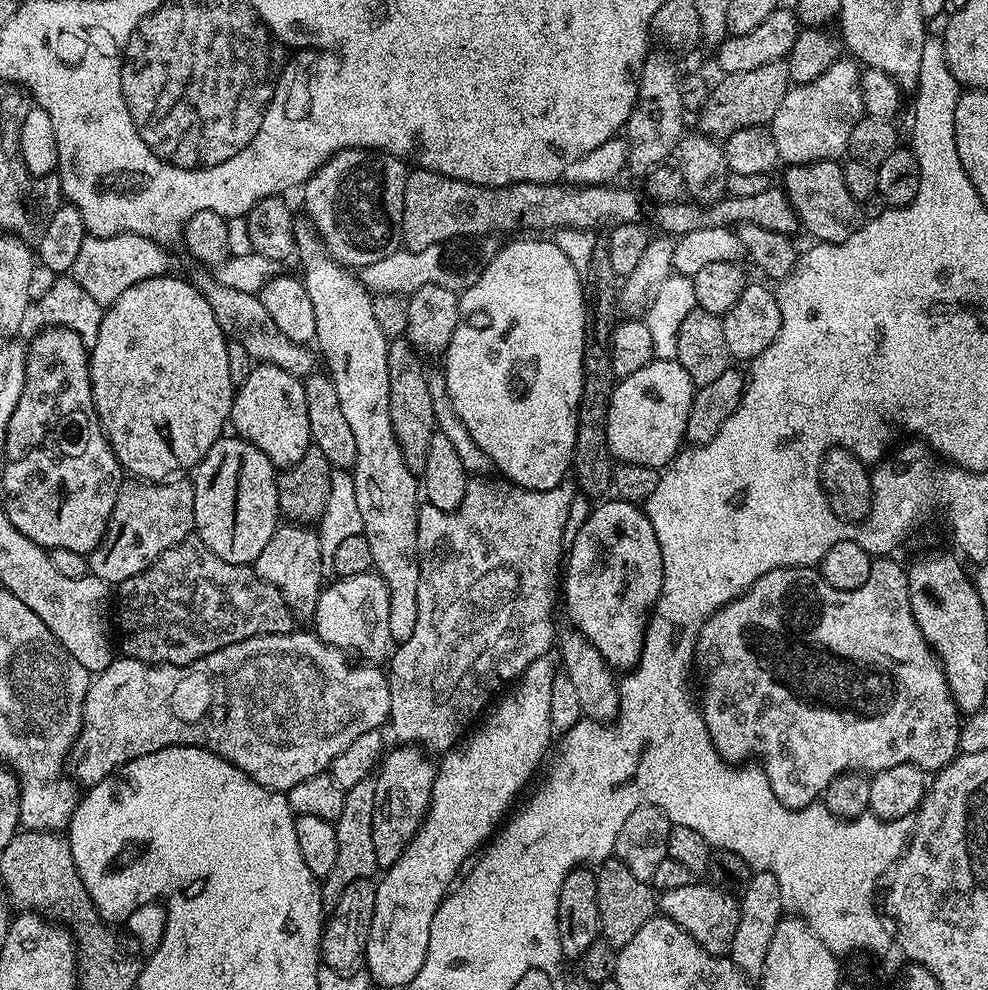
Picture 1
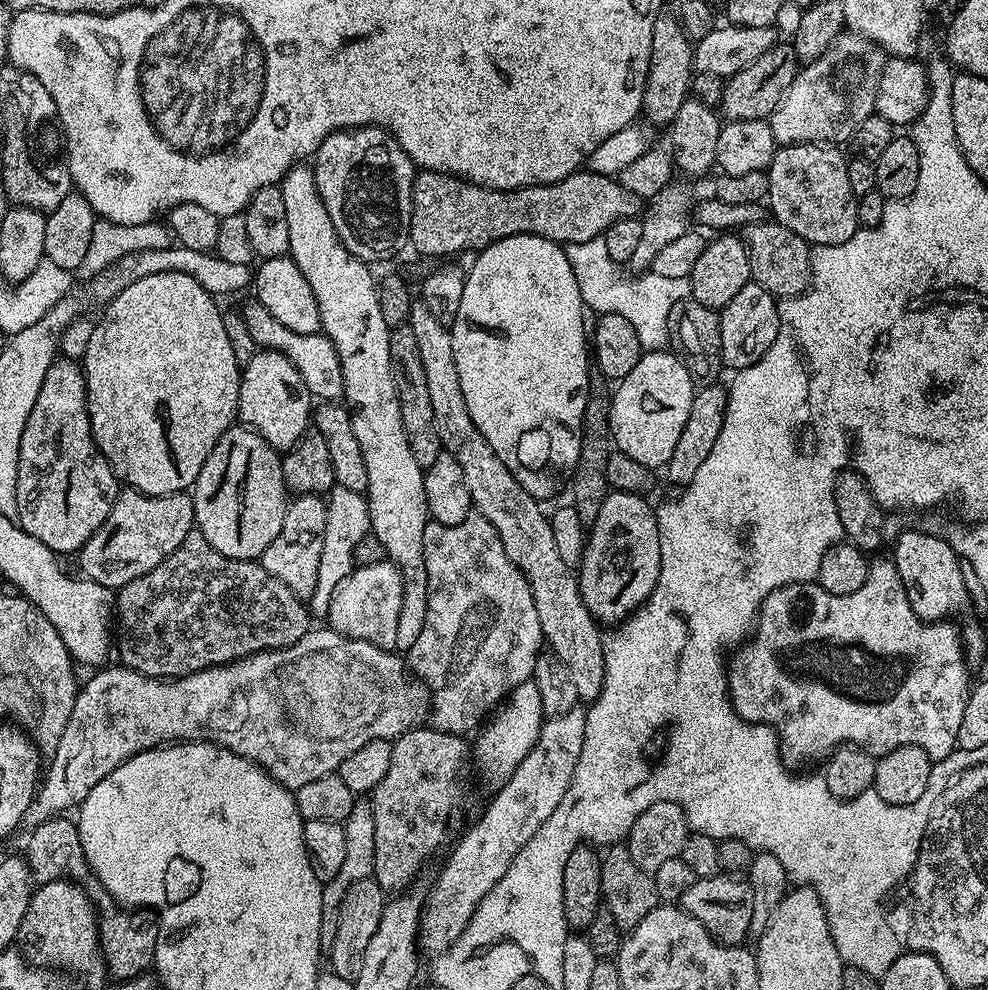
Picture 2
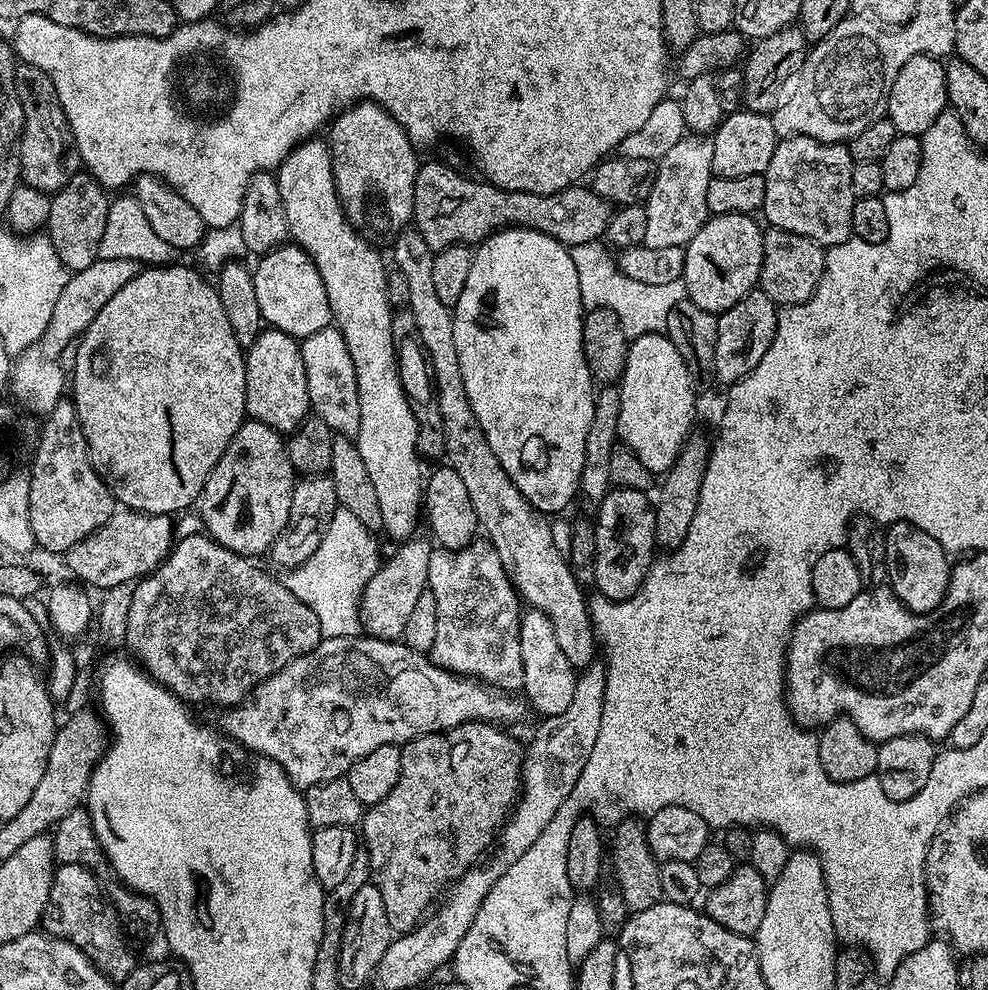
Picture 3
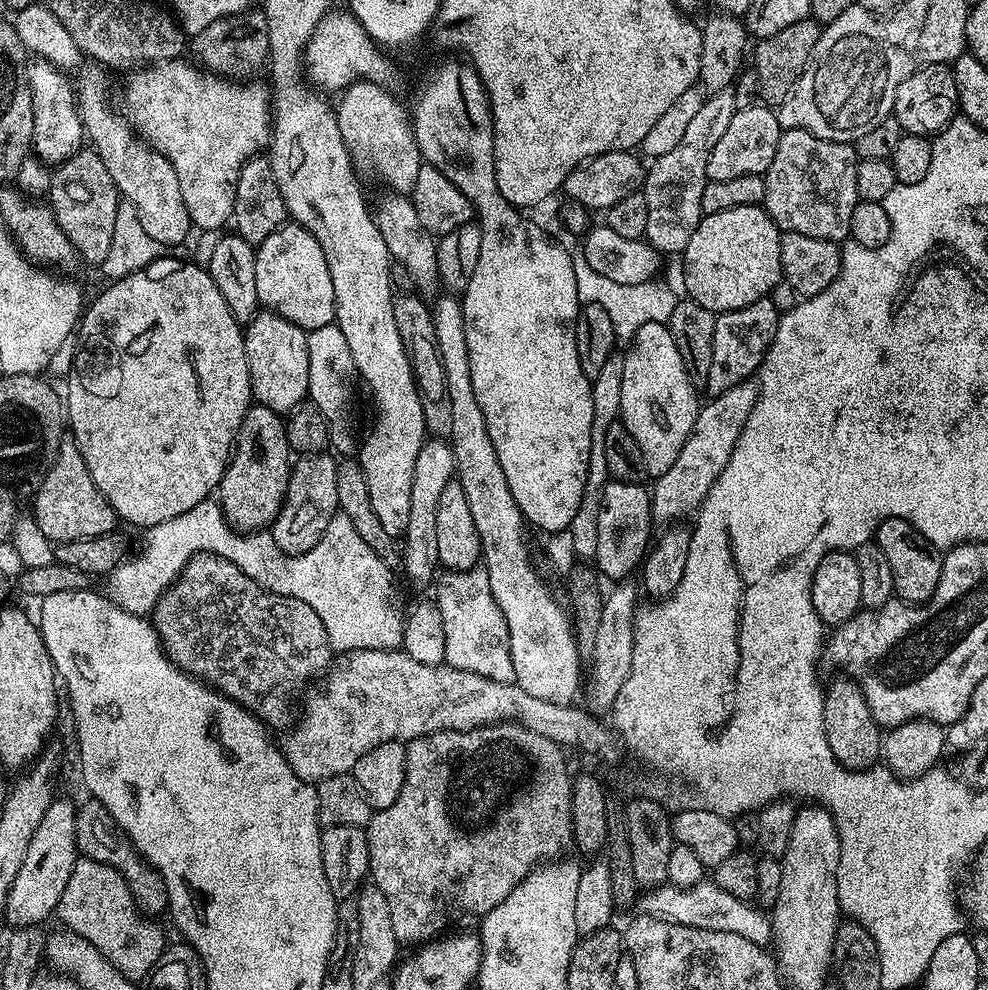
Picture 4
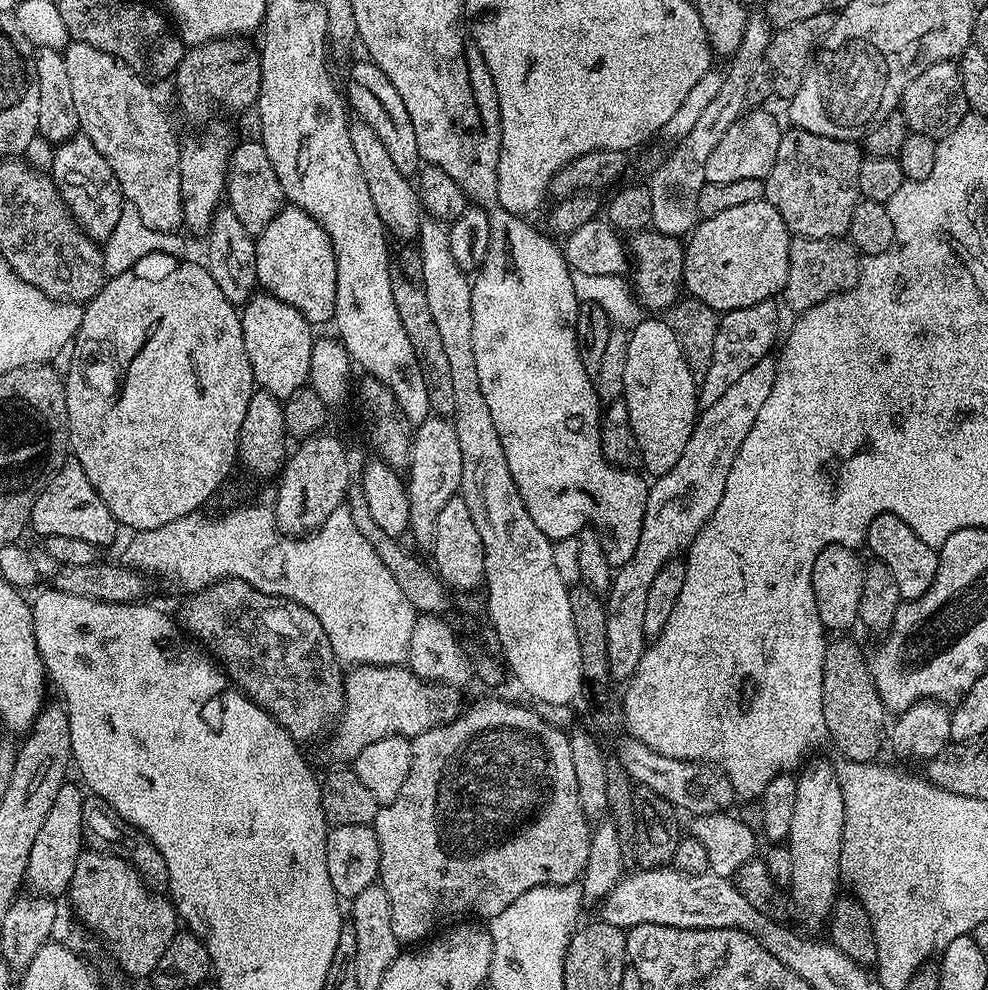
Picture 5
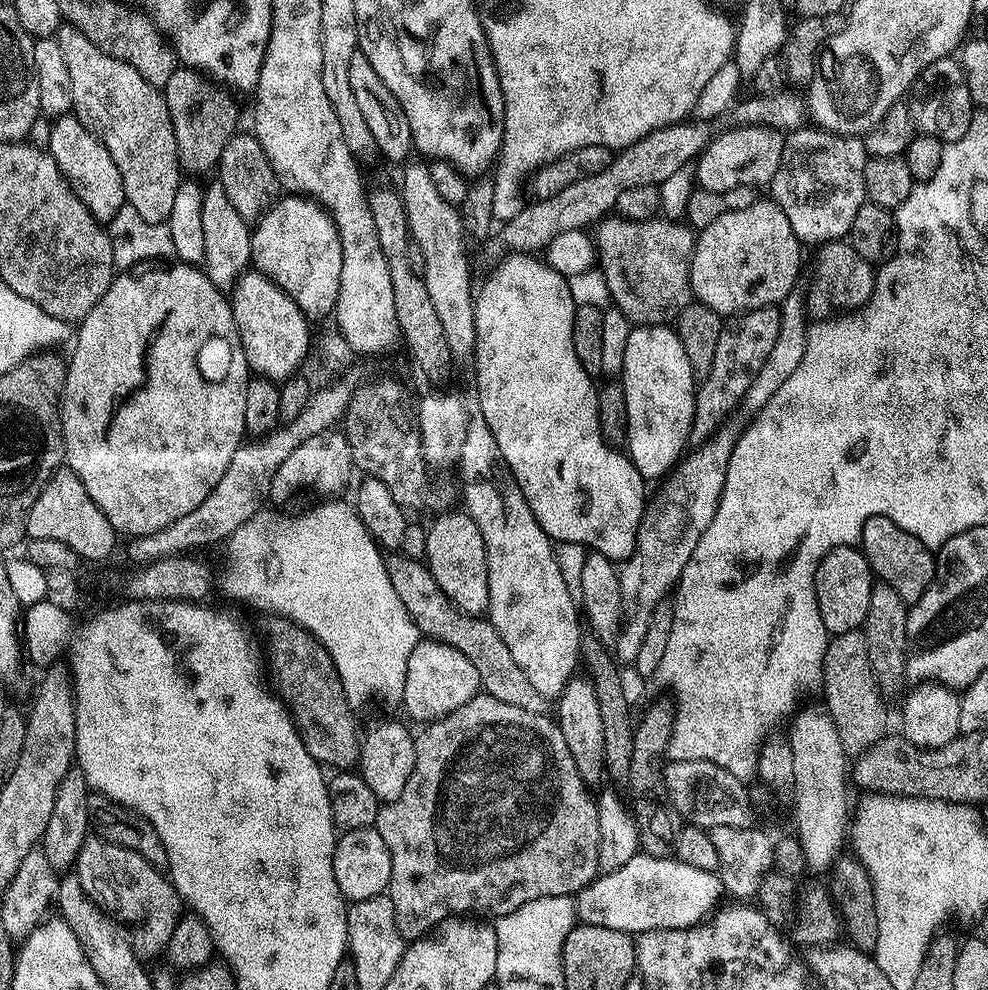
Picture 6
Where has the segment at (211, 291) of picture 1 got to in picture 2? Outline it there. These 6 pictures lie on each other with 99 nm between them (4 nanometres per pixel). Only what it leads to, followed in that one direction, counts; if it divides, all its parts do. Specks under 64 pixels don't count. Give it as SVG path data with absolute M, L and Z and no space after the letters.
M251 302L242 308L242 315L246 322L246 330L250 330L250 338L254 338L257 349L270 352L280 352L302 374L302 382L306 382L308 393L320 402L340 402L344 399L344 379L342 378L342 362L338 358L338 350L330 342L330 338L317 334L305 338L302 334L294 334L294 330L282 326L266 306L259 302Z

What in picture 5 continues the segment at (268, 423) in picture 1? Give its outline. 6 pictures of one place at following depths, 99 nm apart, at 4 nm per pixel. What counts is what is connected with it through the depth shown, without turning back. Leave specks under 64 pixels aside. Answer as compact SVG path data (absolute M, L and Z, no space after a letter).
M253 294L240 312L240 325L253 381L263 391L287 398L309 383L314 328L306 318L296 315L294 306L267 294Z

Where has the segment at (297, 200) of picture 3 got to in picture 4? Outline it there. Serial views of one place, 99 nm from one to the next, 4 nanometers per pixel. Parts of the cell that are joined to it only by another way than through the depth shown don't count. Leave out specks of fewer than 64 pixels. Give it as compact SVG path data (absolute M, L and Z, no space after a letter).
M284 84L274 92L274 127L270 141L274 182L278 182L278 190L282 194L282 202L286 202L289 217L314 234L322 246L322 254L326 254L326 266L330 266L330 282L334 282L336 299L334 323L340 327L342 334L346 334L346 343L350 345L350 354L354 354L359 379L368 383L372 400L376 403L376 425L359 445L358 463L370 486L370 506L374 506L374 514L378 514L386 534L400 538L406 530L406 522L410 522L410 486L414 482L414 462L418 462L418 450L424 444L426 433L410 353L404 348L398 334L398 322L394 322L394 289L391 284L393 259L386 250L386 242L382 242L373 209L368 209L364 192L356 181L358 173L352 167L352 159L342 142L342 130L338 130L333 105L328 105L323 95L312 96L313 89L301 84Z

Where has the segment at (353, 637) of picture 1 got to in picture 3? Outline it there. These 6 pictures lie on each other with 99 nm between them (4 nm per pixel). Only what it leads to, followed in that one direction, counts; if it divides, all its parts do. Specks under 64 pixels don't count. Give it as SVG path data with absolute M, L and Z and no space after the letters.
M420 534L413 535L403 541L400 548L392 557L385 559L380 569L370 578L370 582L364 588L363 611L366 615L362 620L362 628L369 636L378 640L399 641L406 630L406 622L414 606L418 606L420 595L428 586L430 574L430 554L434 544L431 539L423 540Z

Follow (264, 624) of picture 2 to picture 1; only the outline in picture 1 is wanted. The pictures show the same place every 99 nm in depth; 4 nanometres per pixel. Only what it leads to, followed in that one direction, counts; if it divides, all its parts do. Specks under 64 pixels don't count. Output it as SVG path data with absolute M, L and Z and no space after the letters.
M189 538L170 546L170 550L163 552L145 572L119 584L114 592L114 612L120 615L123 655L147 664L189 664L234 642L291 632L294 628L294 617L286 606L286 598L262 579L255 567L231 564L218 558L218 554L199 538Z

